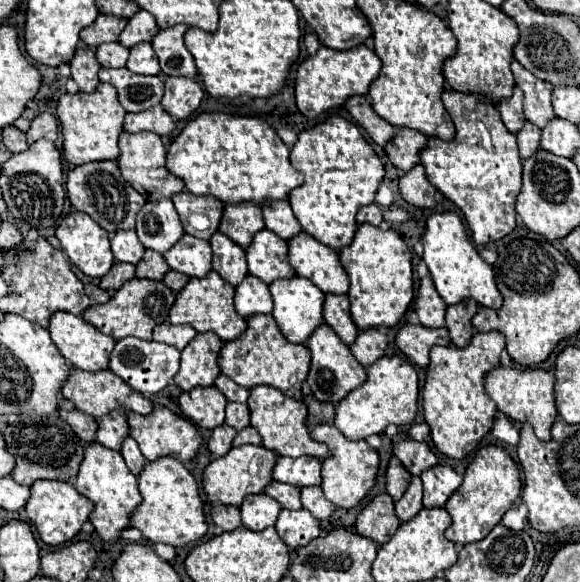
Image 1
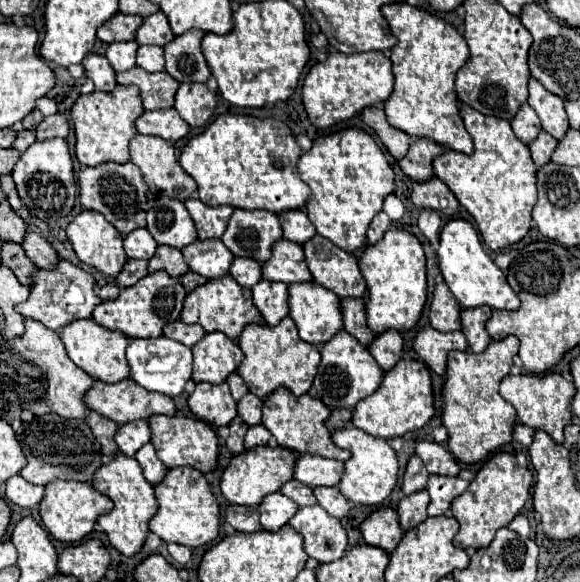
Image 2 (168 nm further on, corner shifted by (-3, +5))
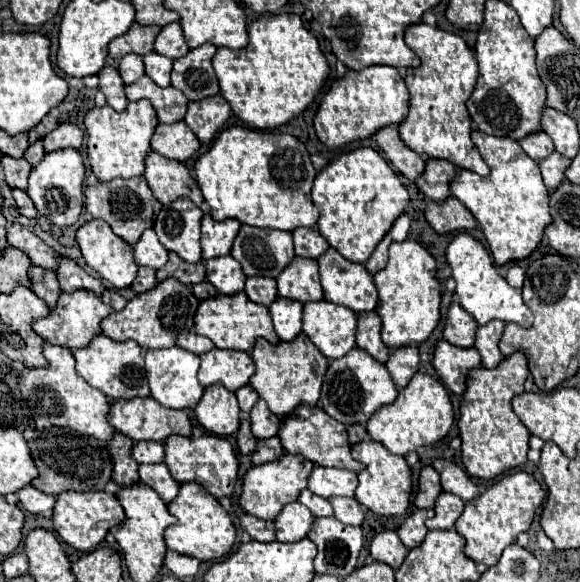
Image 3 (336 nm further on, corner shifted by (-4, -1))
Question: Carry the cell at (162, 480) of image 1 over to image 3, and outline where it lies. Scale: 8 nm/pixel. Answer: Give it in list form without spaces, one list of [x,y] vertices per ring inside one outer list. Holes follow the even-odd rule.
[[[182,484],[178,498],[168,504],[168,510],[172,516],[178,518],[176,526],[170,526],[166,530],[166,544],[170,550],[198,558],[200,562],[218,562],[230,554],[236,542],[236,528],[226,510],[220,506],[220,502],[212,498],[212,494],[208,494],[200,484]]]

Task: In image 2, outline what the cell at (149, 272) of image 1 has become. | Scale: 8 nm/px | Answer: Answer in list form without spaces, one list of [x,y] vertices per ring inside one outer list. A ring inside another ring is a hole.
[[[159,246],[157,252],[153,254],[153,260],[149,260],[149,272],[165,270],[169,276],[177,278],[189,270],[189,266],[183,260],[181,250],[171,248],[171,246]]]

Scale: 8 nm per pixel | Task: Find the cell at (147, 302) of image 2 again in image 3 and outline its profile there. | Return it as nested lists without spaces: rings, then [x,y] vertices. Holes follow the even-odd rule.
[[[166,278],[164,282],[156,284],[156,288],[138,294],[132,298],[124,310],[112,312],[108,318],[102,320],[102,334],[112,340],[136,340],[144,350],[154,348],[172,348],[176,346],[176,338],[182,332],[190,332],[194,328],[194,314],[200,300],[192,294],[192,288],[180,284],[176,278]]]

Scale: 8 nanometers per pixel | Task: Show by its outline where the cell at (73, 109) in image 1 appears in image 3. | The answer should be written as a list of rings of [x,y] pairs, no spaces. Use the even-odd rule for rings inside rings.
[[[130,102],[124,112],[116,112],[110,106],[92,108],[84,118],[84,126],[88,132],[90,166],[100,182],[110,182],[114,178],[134,178],[144,174],[144,160],[146,154],[152,150],[150,138],[158,126],[158,116],[150,102]]]

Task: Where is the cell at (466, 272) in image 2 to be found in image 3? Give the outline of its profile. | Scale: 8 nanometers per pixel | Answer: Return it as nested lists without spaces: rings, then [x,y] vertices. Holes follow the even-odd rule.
[[[458,234],[448,250],[446,250],[448,264],[452,268],[452,278],[456,280],[456,294],[460,298],[462,308],[480,324],[484,326],[490,320],[502,320],[502,322],[514,322],[522,328],[530,328],[534,322],[532,312],[522,300],[522,292],[512,288],[494,268],[494,260],[486,252],[486,248],[474,240],[468,234]]]

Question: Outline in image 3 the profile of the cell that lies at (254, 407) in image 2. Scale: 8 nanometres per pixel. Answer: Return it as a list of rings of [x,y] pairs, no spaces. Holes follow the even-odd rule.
[[[258,400],[250,412],[250,422],[252,422],[252,432],[256,434],[256,438],[272,438],[278,434],[282,420],[268,410],[266,402]]]

